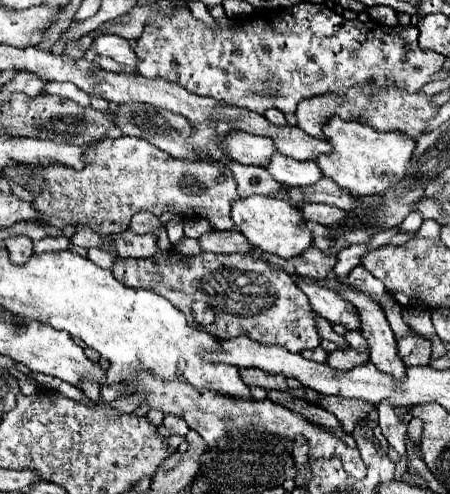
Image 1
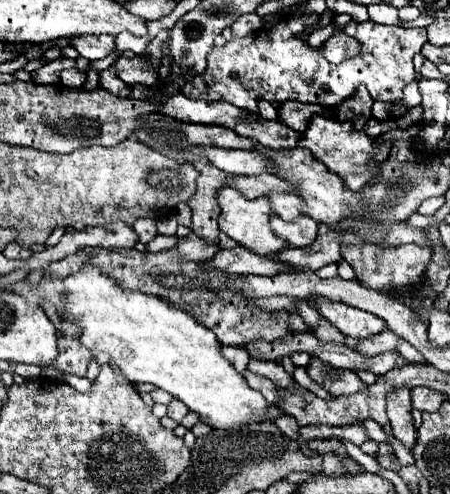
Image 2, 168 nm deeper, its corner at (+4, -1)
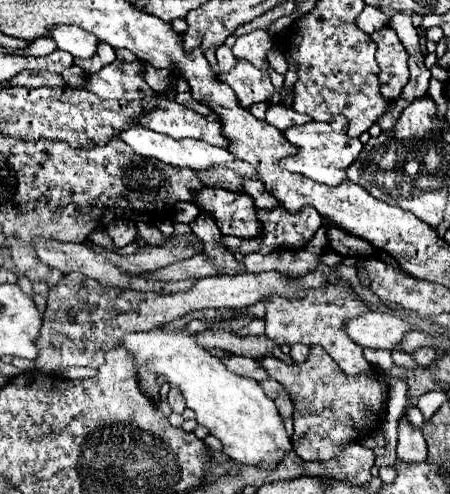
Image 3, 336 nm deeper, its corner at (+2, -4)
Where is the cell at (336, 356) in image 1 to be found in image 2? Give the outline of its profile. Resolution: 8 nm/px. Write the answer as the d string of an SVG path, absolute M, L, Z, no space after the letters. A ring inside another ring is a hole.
M382 331L382 333L378 333L378 335L360 339L356 351L358 351L360 355L378 355L378 353L386 353L386 351L396 351L396 343L398 343L398 341L400 341L400 339L396 337L396 333Z

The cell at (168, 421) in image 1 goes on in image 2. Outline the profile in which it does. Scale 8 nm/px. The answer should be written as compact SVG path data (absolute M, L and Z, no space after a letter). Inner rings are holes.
M176 399L176 401L172 401L172 403L168 405L168 413L166 413L166 415L168 415L170 419L174 419L176 423L182 423L182 419L184 419L186 413L188 413L188 407L186 407L182 401Z

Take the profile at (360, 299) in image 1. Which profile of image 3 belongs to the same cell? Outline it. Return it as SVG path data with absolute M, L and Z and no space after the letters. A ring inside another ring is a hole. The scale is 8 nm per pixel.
M404 418L400 420L398 428L398 458L402 462L414 464L414 462L424 462L428 456L428 448L424 444L424 436L420 430L414 430Z

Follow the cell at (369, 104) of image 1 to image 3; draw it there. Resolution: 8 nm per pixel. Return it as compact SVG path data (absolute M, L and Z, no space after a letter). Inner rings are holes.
M270 104L268 112L266 112L266 122L276 126L278 130L284 130L284 128L290 128L290 126L298 126L298 124L310 122L310 116L298 114L296 110L284 108L282 104Z

